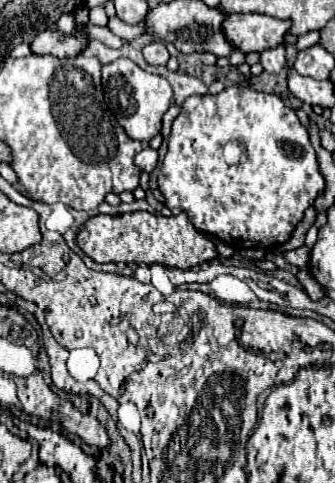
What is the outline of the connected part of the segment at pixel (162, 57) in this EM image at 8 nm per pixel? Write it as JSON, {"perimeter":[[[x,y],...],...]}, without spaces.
{"perimeter":[[[150,42],[148,46],[144,46],[144,58],[148,64],[156,64],[156,66],[166,66],[168,62],[168,50],[164,46],[164,42]]]}

